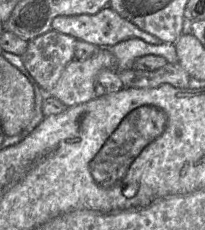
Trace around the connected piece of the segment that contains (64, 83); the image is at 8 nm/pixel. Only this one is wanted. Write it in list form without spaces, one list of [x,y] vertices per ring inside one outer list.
[[[106,48],[86,60],[73,59],[63,70],[53,89],[46,92],[68,108],[96,98],[95,79],[102,69],[115,69],[116,57]]]

